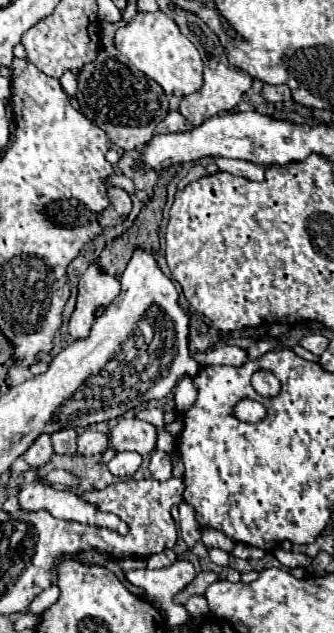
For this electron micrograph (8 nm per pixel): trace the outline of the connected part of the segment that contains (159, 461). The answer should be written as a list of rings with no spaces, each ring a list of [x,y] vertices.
[[[154,450],[150,456],[150,472],[156,480],[168,480],[172,476],[172,466],[172,458],[162,450]]]

